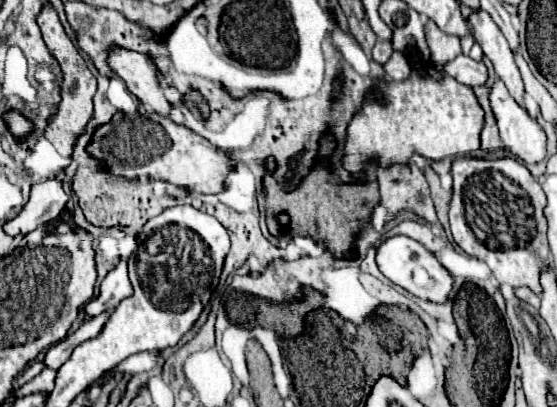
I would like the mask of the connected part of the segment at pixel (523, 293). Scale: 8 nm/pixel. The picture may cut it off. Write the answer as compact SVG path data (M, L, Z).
M516 288L516 290L514 290L514 294L516 294L520 300L524 300L524 302L532 304L536 310L540 308L540 298L538 298L530 288Z

